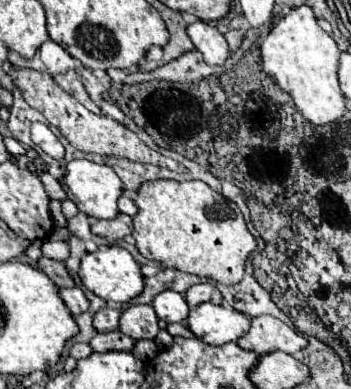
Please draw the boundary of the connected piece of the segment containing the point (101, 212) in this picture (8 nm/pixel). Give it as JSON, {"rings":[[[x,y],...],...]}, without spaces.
{"rings":[[[72,160],[66,164],[66,176],[62,180],[66,186],[68,194],[72,196],[70,200],[78,206],[80,212],[92,216],[92,218],[114,218],[120,214],[118,210],[118,198],[122,196],[122,180],[118,174],[106,166],[106,164],[96,164],[90,160]]]}

